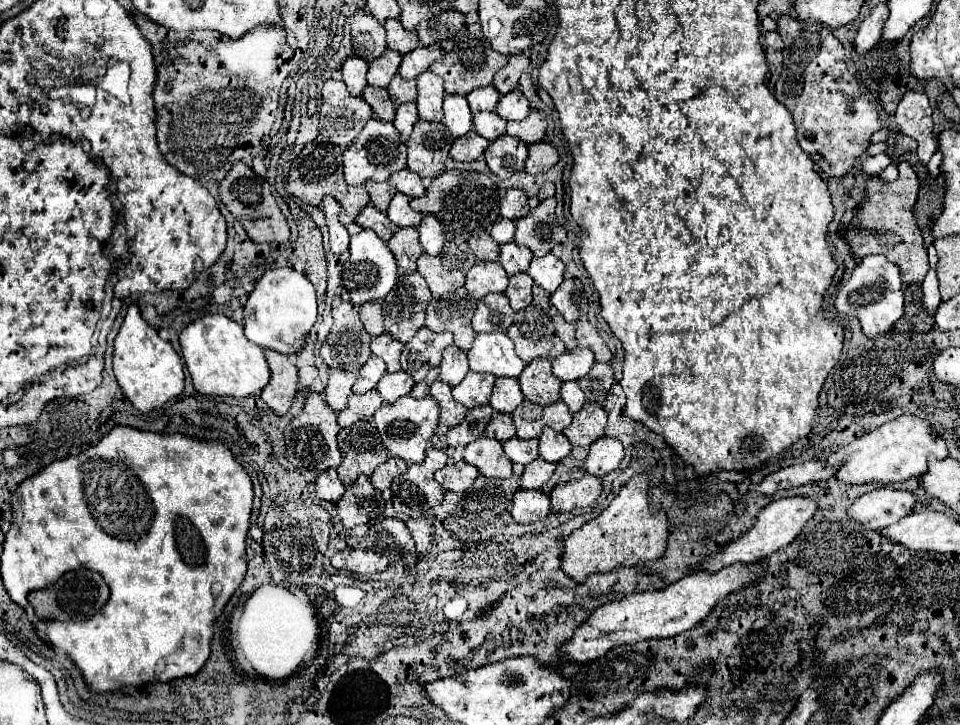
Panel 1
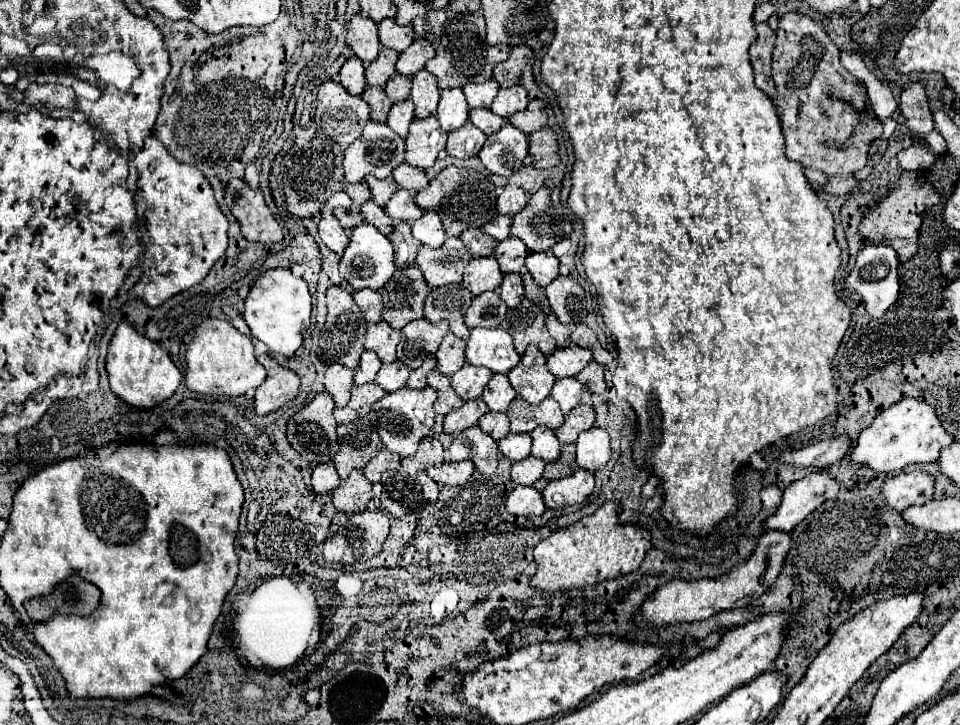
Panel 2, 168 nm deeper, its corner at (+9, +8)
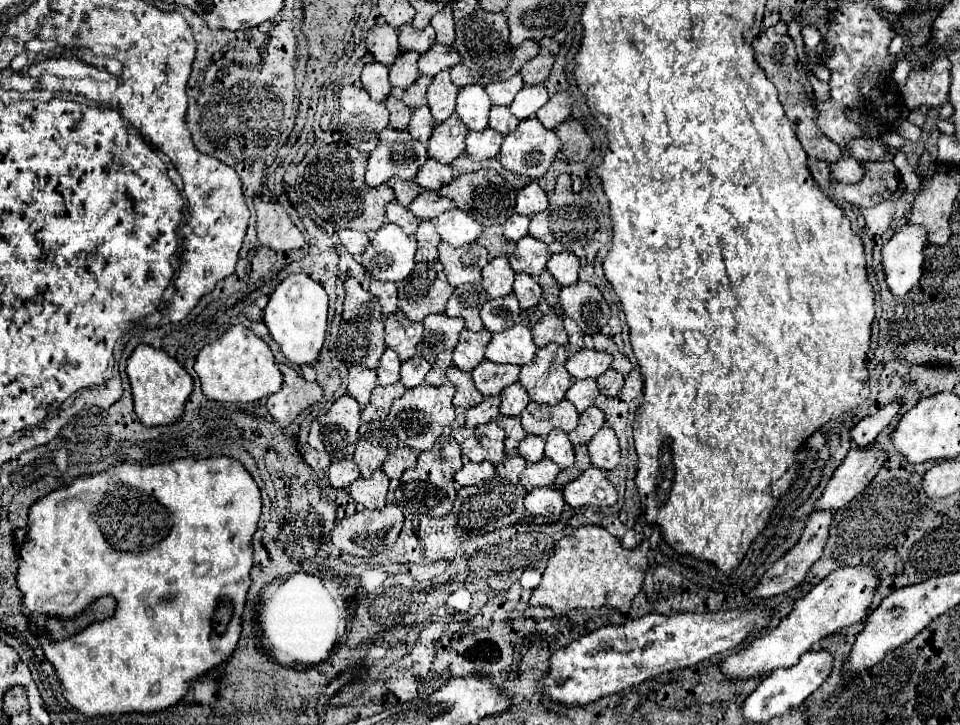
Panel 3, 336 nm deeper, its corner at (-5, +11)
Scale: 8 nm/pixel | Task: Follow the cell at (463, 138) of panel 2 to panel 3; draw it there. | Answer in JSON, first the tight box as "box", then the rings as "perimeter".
{"box":[466,130,502,160],"perimeter":[[[482,130],[482,132],[468,132],[466,136],[466,154],[472,160],[486,160],[486,158],[496,158],[500,144],[502,144],[502,134],[496,130]]]}

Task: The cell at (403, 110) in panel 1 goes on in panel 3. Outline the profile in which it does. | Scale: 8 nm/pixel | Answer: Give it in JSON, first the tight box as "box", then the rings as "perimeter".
{"box":[406,106,434,142],"perimeter":[[[420,106],[418,110],[412,112],[412,118],[410,118],[410,124],[408,124],[406,130],[412,134],[412,138],[416,138],[420,142],[426,142],[430,138],[432,126],[434,126],[434,118],[430,114],[430,108]]]}

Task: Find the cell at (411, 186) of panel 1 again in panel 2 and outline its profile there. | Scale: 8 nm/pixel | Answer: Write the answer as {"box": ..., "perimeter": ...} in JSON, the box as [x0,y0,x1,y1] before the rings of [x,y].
{"box":[392,163,430,193],"perimeter":[[[402,163],[398,169],[394,169],[392,177],[394,177],[394,181],[396,181],[402,189],[408,189],[408,191],[414,191],[414,193],[422,191],[422,189],[428,187],[428,183],[430,183],[430,179],[426,177],[426,173],[424,173],[422,169],[412,167],[412,165],[408,165],[408,163]]]}

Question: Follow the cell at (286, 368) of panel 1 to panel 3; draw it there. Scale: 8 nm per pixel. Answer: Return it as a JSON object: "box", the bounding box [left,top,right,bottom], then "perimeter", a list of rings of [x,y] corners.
{"box":[268,364,322,428],"perimeter":[[[280,364],[280,372],[284,376],[282,388],[276,394],[268,396],[268,412],[272,418],[286,428],[302,410],[310,404],[316,404],[322,398],[322,386],[318,382],[304,380],[292,366]]]}

